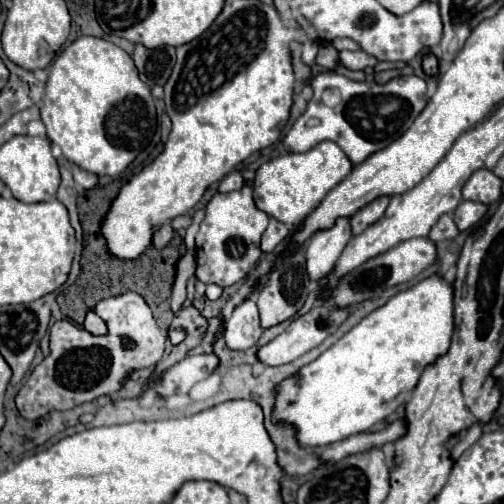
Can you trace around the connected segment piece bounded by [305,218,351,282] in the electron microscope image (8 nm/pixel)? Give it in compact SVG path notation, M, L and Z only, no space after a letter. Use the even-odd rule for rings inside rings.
M339 218L333 228L321 230L309 240L305 258L311 282L319 282L333 270L333 264L337 262L337 256L341 256L349 238L351 238L349 220Z

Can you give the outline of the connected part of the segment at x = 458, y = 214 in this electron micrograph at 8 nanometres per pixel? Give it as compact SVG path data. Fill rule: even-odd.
M463 200L463 202L457 206L455 214L453 214L453 216L455 216L455 224L457 224L459 230L467 230L467 228L471 228L473 224L477 224L477 222L483 218L485 212L487 212L487 206L485 206L485 204Z

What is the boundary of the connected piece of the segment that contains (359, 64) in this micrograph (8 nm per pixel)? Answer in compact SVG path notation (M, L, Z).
M341 50L339 52L339 60L349 70L365 70L365 68L377 64L377 58L375 56L369 56L365 52L351 52L351 50Z

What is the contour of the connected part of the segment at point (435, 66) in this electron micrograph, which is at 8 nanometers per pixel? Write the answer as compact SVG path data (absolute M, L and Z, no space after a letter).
M427 52L427 54L423 56L423 72L425 72L427 76L439 76L439 60L435 58L435 54Z

